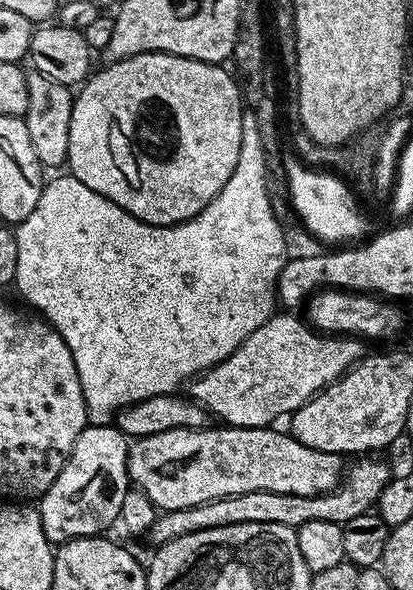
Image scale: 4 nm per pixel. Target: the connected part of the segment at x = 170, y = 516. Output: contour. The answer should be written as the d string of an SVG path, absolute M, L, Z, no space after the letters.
M364 455L347 466L339 485L330 493L317 497L282 495L274 491L246 491L246 495L230 495L214 499L210 503L198 503L194 507L182 507L161 512L146 532L152 547L182 539L182 535L194 535L194 531L206 531L210 527L230 527L238 523L282 523L299 527L311 521L334 523L343 527L350 519L369 512L379 502L382 491L388 486L390 472L384 461L375 461L375 456Z

